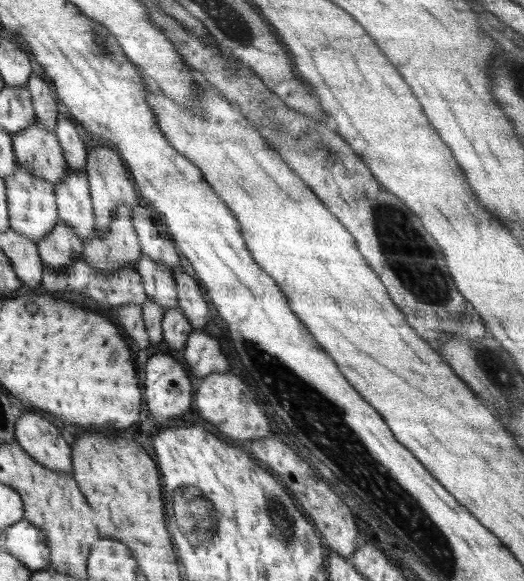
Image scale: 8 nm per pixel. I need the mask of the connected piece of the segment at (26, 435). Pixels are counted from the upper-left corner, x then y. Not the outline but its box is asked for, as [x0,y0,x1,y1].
[16,414,74,476]

